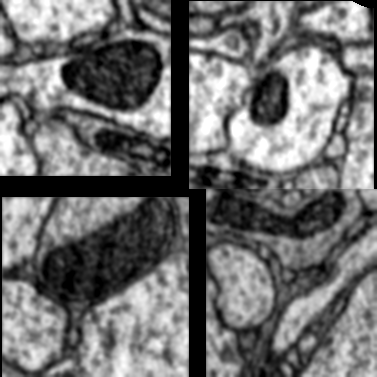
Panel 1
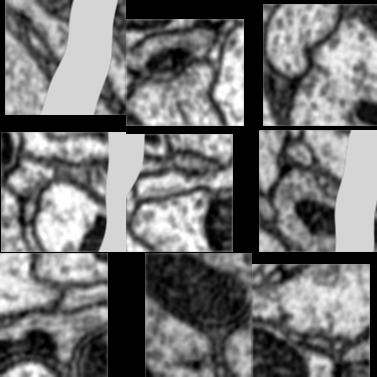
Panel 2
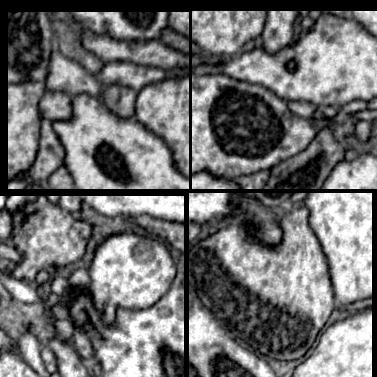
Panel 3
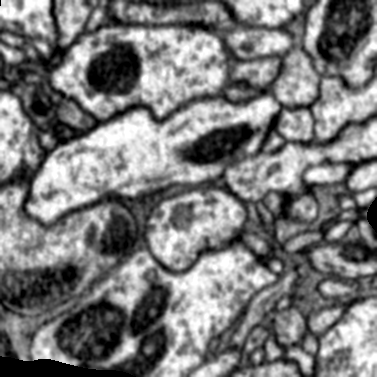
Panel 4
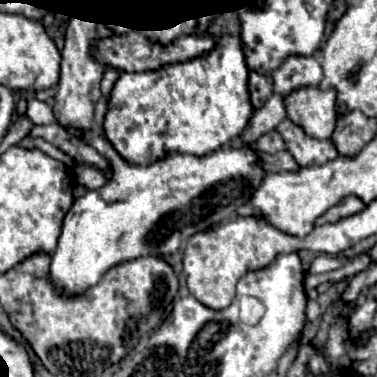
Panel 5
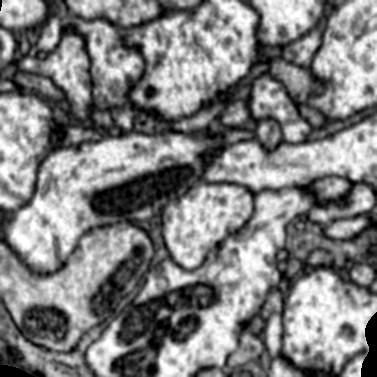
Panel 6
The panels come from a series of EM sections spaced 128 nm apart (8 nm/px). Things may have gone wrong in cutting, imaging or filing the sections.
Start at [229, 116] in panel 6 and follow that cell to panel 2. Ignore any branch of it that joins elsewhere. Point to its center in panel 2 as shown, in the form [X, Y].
[29, 177]

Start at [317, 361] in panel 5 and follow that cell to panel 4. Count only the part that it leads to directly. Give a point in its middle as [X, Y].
[273, 353]

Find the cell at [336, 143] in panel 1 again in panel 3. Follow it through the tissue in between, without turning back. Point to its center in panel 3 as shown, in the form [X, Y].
[59, 182]

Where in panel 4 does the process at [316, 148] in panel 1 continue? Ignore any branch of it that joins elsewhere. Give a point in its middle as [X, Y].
[133, 156]

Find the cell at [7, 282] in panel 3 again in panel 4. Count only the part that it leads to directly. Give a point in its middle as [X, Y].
[137, 335]

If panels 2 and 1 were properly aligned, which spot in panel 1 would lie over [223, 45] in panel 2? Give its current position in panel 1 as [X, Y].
[24, 114]

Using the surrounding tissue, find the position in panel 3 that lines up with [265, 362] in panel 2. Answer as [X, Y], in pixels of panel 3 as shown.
[249, 126]

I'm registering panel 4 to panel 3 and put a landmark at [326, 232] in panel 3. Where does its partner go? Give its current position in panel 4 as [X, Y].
[4, 174]

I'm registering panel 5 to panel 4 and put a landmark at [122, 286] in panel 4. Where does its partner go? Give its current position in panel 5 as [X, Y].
[170, 333]

